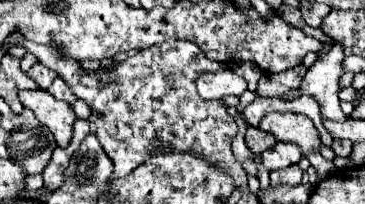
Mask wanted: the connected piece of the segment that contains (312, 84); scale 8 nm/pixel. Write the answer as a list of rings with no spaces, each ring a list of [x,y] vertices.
[[[335,43],[331,47],[329,53],[321,55],[305,73],[301,89],[299,91],[291,91],[287,95],[283,95],[283,99],[295,99],[301,95],[311,95],[319,101],[321,105],[321,113],[329,119],[335,121],[345,121],[345,113],[339,107],[339,79],[345,73],[343,69],[343,45]]]

